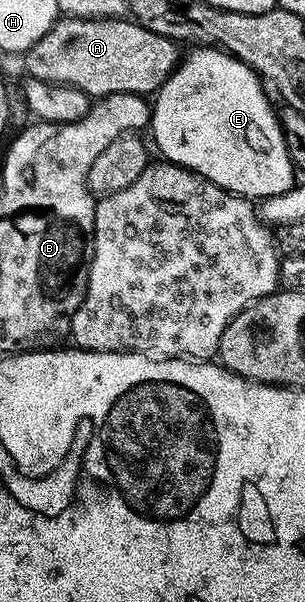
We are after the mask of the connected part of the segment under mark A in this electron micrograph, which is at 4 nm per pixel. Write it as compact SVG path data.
M62 16L39 43L25 50L23 60L32 80L68 85L93 99L116 93L153 95L177 68L183 56L177 49L178 42L155 35L132 19L96 21Z

